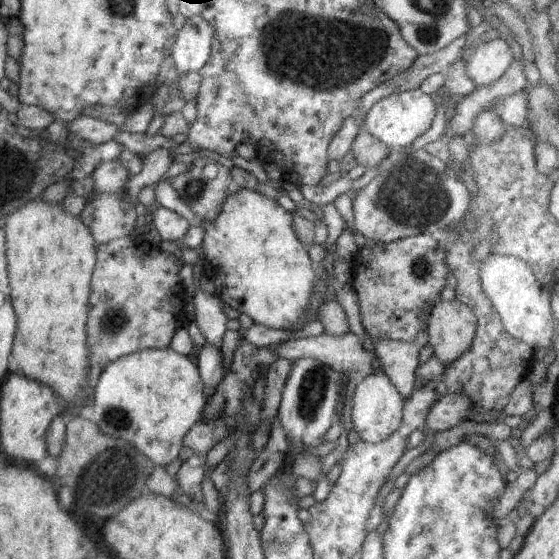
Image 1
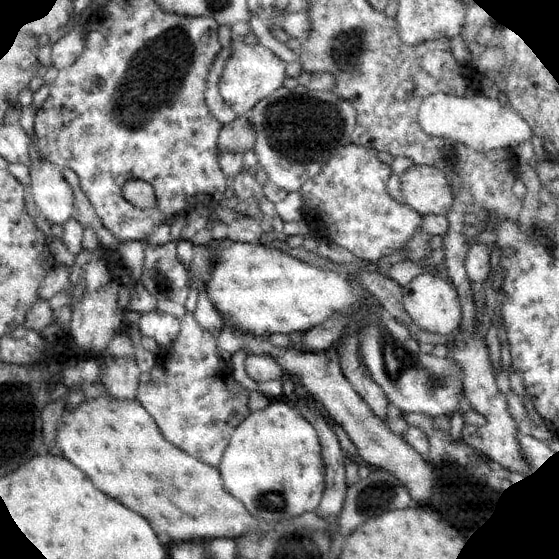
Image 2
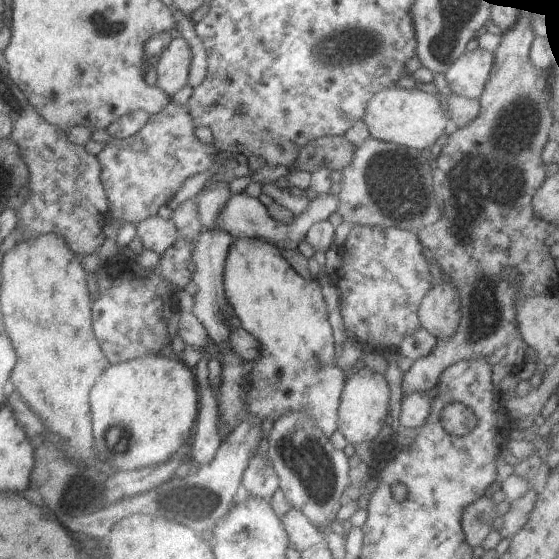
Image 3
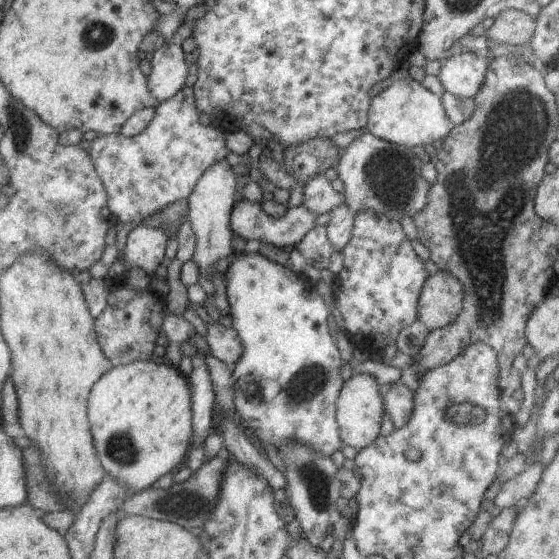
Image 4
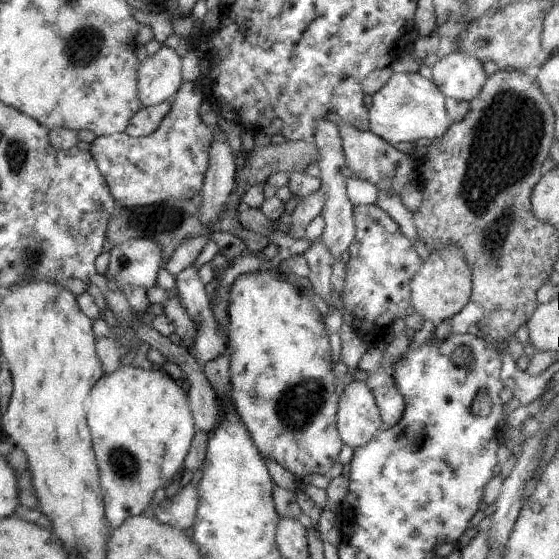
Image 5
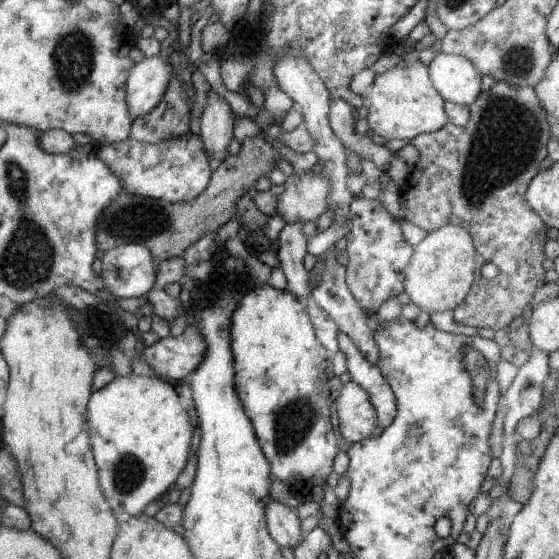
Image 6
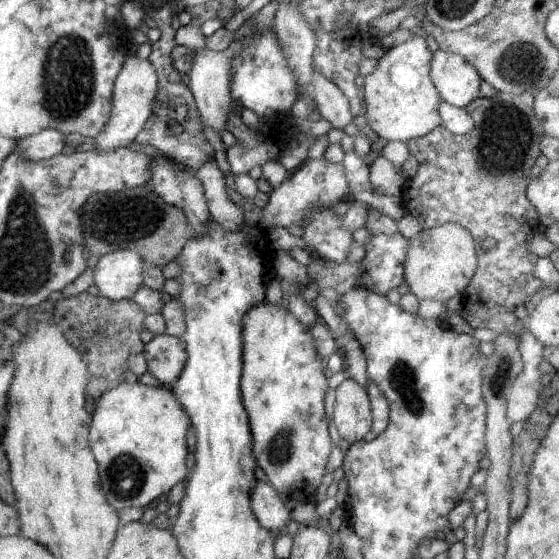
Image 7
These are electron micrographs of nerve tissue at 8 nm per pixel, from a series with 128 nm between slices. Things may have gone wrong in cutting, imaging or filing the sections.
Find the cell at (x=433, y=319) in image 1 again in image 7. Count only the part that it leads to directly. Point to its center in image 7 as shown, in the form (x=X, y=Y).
(x=440, y=261)

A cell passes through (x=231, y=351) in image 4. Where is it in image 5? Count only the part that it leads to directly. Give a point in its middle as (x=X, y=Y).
(x=210, y=341)

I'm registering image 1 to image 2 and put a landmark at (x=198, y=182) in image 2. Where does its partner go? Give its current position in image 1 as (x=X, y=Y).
(x=293, y=153)

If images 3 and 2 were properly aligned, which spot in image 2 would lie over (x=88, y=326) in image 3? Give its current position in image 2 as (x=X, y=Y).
(x=179, y=449)

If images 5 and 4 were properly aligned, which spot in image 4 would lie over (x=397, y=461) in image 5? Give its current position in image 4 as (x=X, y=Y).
(x=397, y=461)

